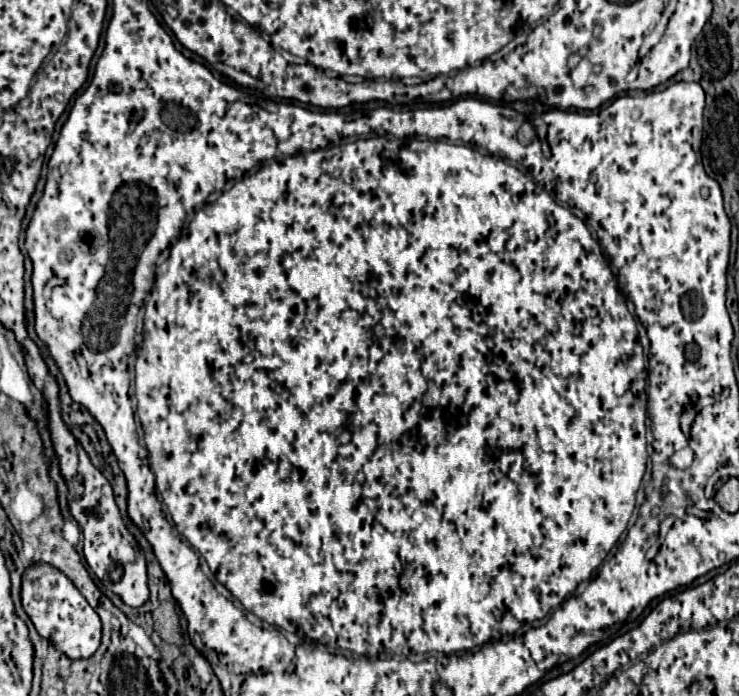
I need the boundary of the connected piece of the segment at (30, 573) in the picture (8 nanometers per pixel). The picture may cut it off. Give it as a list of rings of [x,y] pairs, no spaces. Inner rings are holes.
[[[48,564],[30,566],[22,576],[22,606],[40,636],[50,638],[68,658],[90,658],[102,638],[102,622],[80,590],[56,568]]]

